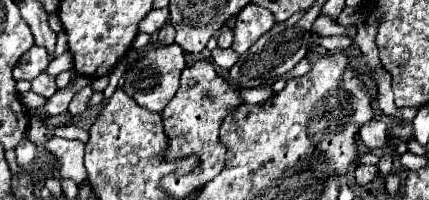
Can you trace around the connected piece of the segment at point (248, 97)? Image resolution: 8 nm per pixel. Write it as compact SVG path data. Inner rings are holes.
M257 87L257 89L239 89L243 103L263 103L267 97L271 97L271 87Z

